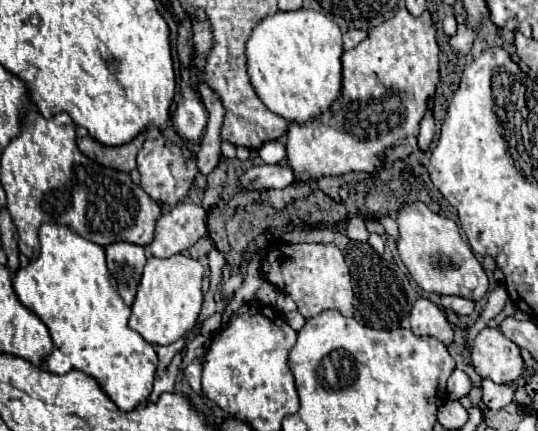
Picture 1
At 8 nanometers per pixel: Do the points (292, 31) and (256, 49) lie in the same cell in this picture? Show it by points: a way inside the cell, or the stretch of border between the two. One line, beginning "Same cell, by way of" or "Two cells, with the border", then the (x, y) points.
Same cell, by way of (274, 36)

